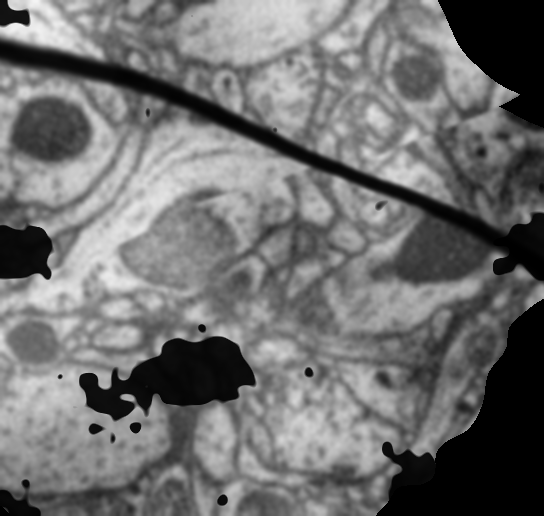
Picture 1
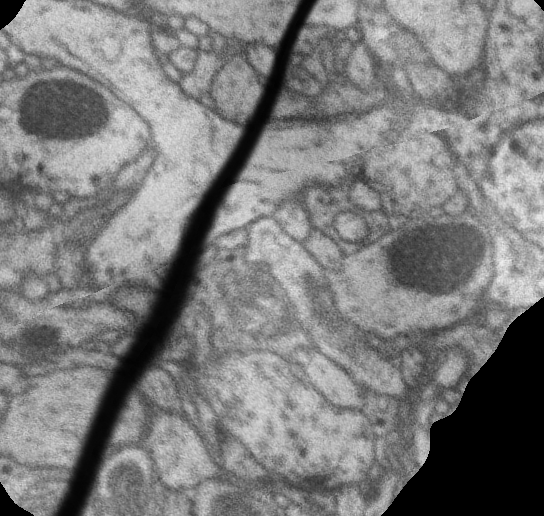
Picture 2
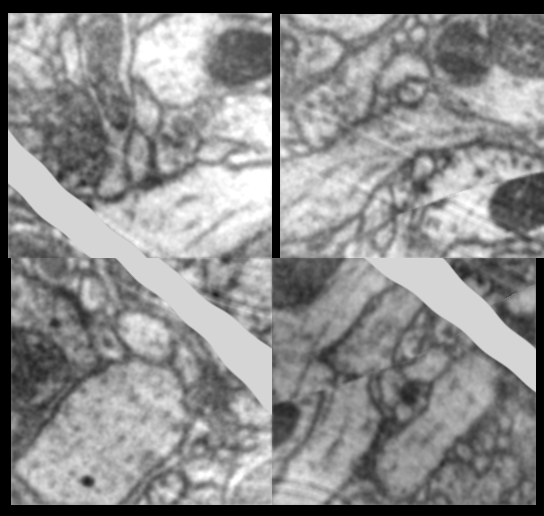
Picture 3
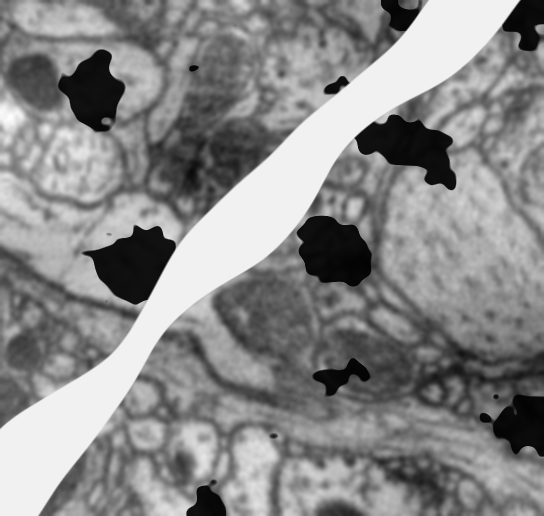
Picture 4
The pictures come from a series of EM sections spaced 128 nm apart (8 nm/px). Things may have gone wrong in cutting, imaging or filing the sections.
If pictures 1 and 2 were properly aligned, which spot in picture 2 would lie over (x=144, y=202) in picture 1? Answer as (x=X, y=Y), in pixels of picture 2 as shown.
(x=172, y=198)

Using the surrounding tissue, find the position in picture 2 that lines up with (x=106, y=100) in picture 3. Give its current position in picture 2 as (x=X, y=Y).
(x=308, y=298)

